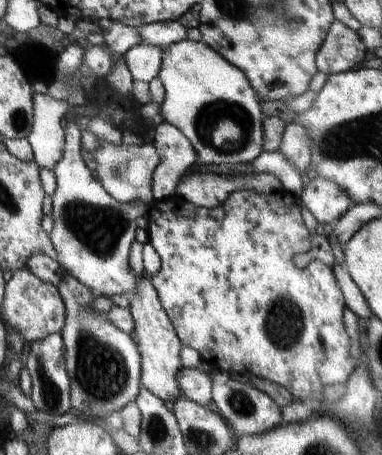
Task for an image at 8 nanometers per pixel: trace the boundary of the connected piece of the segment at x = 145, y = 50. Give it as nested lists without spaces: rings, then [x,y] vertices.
[[[139,43],[132,46],[123,58],[131,71],[132,78],[151,82],[158,76],[162,65],[163,49],[150,44]]]

